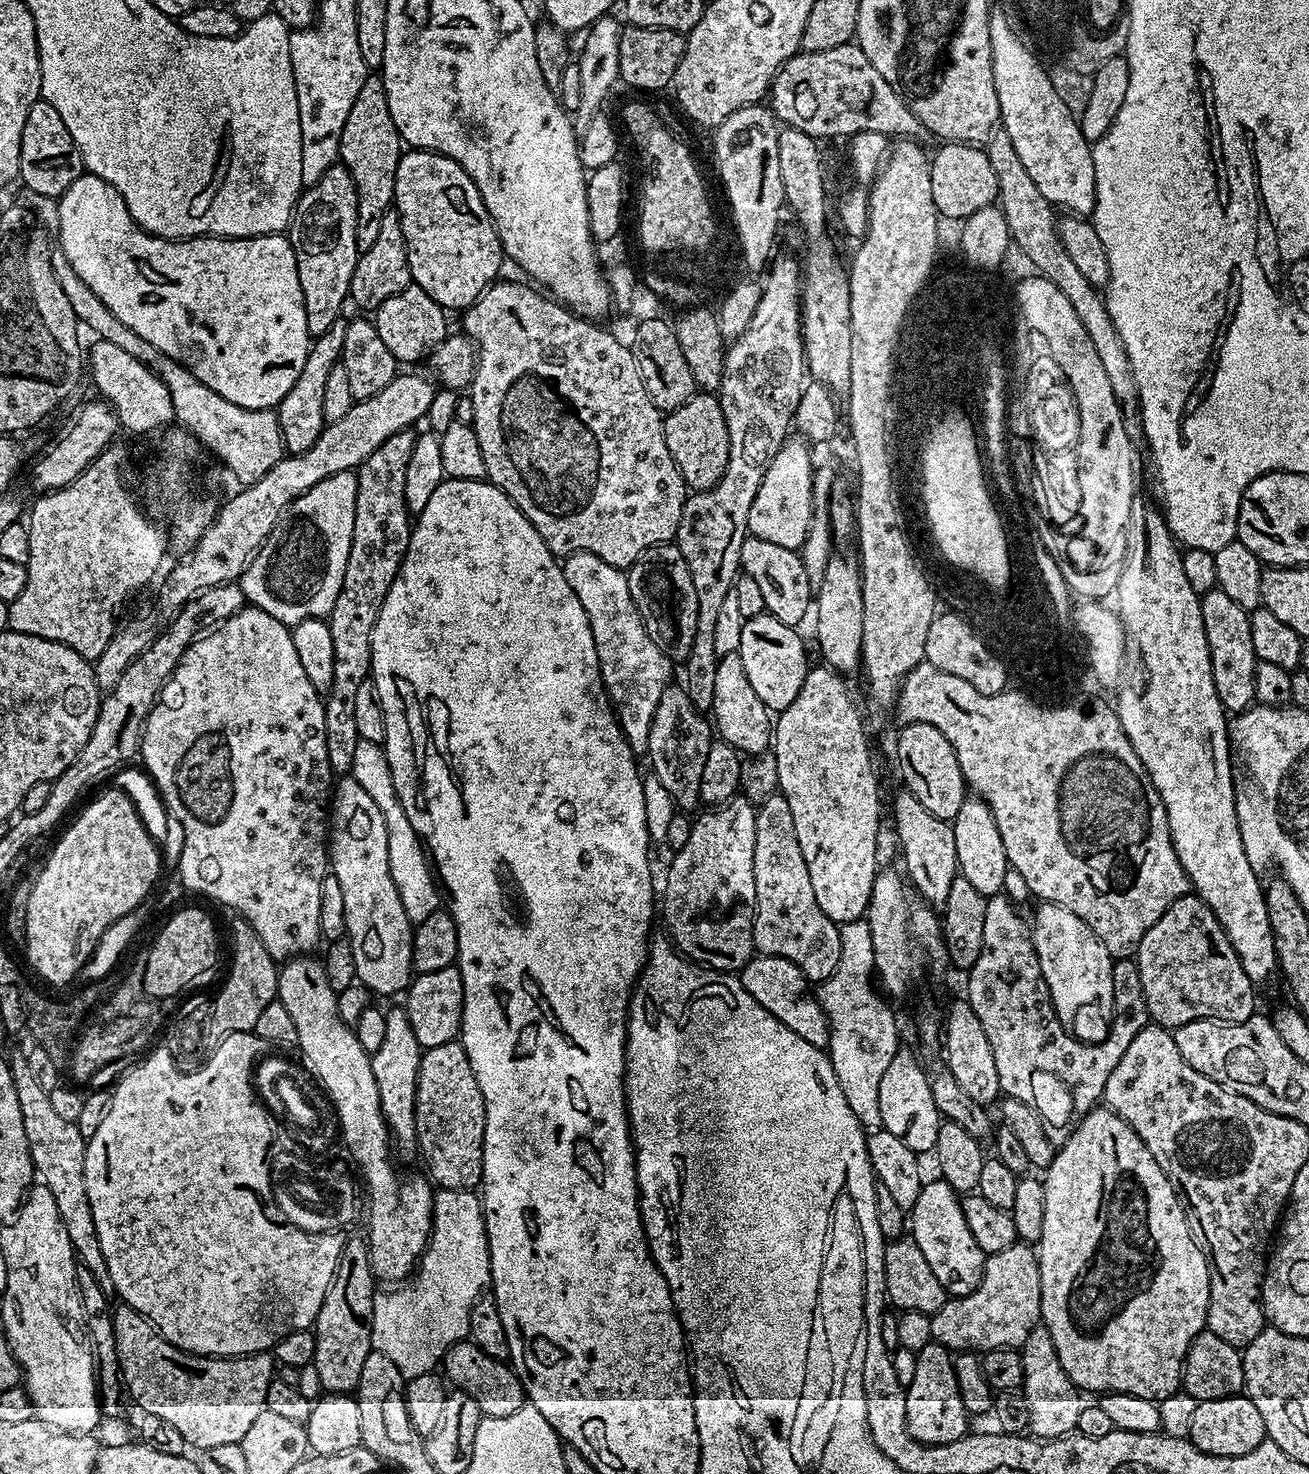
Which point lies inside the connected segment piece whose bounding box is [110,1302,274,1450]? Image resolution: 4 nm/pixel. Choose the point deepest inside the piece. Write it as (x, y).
(211, 1400)

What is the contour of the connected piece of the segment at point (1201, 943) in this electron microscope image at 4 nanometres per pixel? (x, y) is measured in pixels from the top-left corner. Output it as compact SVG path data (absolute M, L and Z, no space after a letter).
M1189 894L1178 898L1146 930L1142 942L1136 948L1134 957L1138 966L1138 974L1142 978L1142 990L1146 994L1146 1006L1151 1023L1161 1028L1175 1030L1186 1022L1195 1020L1218 1020L1230 1024L1241 1024L1257 1011L1256 996L1252 993L1254 983L1242 970L1242 962L1230 942L1230 938L1222 930L1218 918L1200 901L1199 896Z

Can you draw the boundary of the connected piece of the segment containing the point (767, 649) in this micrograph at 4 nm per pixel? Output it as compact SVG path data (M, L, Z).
M767 614L750 618L742 626L739 653L742 666L746 666L746 678L750 678L754 694L758 694L764 705L776 714L783 712L790 702L794 702L794 698L798 698L798 690L802 690L802 682L810 667L798 633L796 628L786 626L778 622L778 618Z

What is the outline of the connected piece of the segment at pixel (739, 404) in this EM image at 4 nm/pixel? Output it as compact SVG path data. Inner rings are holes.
M788 252L782 253L781 256L773 255L764 278L760 301L746 330L731 341L724 354L724 369L718 389L718 399L728 431L728 465L713 488L697 491L684 501L682 518L674 541L682 550L682 558L686 558L686 566L694 582L694 594L698 594L698 626L694 634L694 646L690 646L690 654L682 661L682 668L685 680L683 683L690 694L690 702L694 702L696 709L702 713L707 713L714 702L714 677L718 675L720 661L714 650L714 625L722 602L726 599L726 594L732 592L732 584L741 571L740 555L744 537L749 535L750 506L754 506L754 498L758 494L758 486L762 486L766 470L772 465L778 450L793 431L798 398L802 398L806 383L802 335L801 261L797 257L795 260Z

